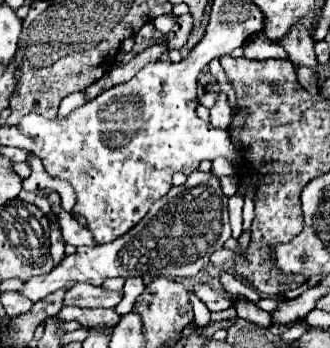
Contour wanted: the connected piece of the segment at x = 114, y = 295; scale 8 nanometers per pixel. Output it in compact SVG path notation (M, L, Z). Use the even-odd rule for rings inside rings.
M74 283L70 289L66 289L64 295L64 305L74 305L74 307L116 307L122 299L122 291L106 291L102 287L94 285L84 285L84 283Z

